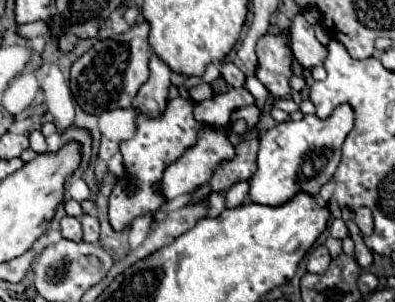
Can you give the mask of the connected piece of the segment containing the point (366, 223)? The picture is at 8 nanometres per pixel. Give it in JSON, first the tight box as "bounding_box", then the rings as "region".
{"bounding_box":[355,208,373,236],"region":[[[359,208],[355,212],[355,224],[359,226],[359,230],[369,236],[373,232],[373,216],[371,216],[371,210],[369,208]]]}

